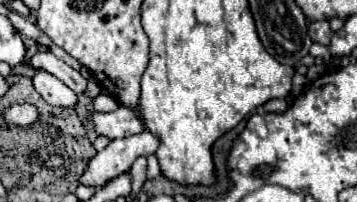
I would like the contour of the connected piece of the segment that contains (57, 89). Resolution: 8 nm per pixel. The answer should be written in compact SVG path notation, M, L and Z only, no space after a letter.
M41 70L35 78L33 78L33 86L35 90L43 96L43 100L51 106L63 106L63 108L75 108L75 104L79 102L77 94L65 86L59 78L55 78L53 74Z

